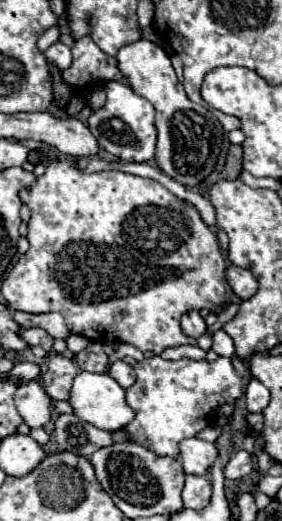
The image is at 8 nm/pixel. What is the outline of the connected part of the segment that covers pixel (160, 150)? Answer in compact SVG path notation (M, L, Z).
M138 39L122 47L116 55L116 61L128 87L136 95L148 99L156 109L154 123L158 131L158 141L154 161L168 177L182 183L184 187L198 187L212 173L218 161L224 137L220 121L206 107L192 103L186 97L184 87L176 79L170 57L166 55L164 49L160 49L152 41Z

